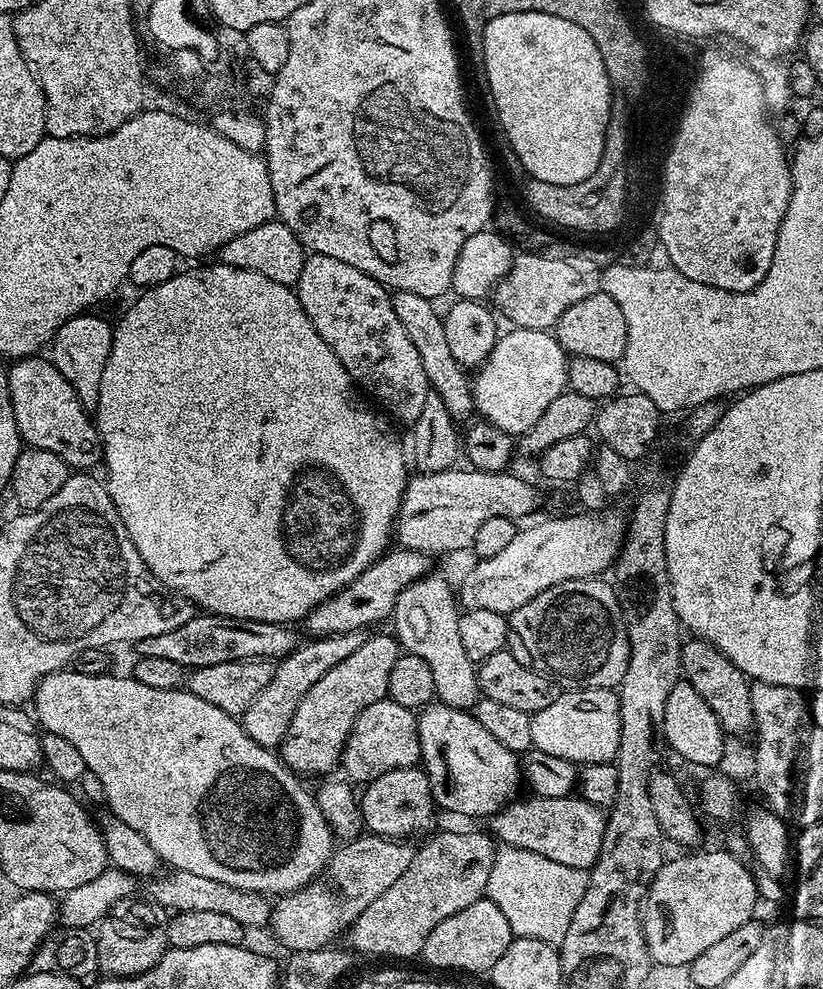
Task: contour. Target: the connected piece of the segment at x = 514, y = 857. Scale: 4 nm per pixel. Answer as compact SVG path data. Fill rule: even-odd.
M504 846L497 851L492 863L486 896L495 902L502 914L506 914L506 922L510 922L513 937L540 939L550 945L559 946L566 938L566 930L574 918L574 910L587 885L587 875L581 869L562 866L562 862L550 862L550 858L542 858L542 854L534 854L525 848Z

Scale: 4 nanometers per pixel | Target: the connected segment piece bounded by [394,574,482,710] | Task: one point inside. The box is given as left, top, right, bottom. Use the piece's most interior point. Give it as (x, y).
(426, 616)

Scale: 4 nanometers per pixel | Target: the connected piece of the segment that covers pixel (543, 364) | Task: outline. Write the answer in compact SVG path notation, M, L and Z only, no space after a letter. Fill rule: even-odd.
M513 327L499 337L494 350L488 355L487 360L479 365L477 376L474 376L472 383L472 403L475 411L483 419L488 420L498 430L508 433L513 438L523 437L546 414L546 406L554 402L566 390L568 383L568 362L569 357L561 346L559 340L551 331L538 328Z

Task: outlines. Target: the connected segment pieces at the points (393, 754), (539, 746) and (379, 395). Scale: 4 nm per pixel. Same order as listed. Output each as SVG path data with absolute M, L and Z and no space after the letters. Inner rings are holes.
M387 698L374 702L374 706L366 706L348 735L342 757L343 775L353 785L367 786L374 778L382 778L382 774L390 770L414 768L420 763L417 713L406 706L398 706L398 702Z
M576 688L557 695L546 710L531 713L535 751L566 758L577 766L615 761L620 745L620 697L610 688Z
M312 254L305 259L302 274L294 286L294 291L302 302L302 310L306 310L306 318L310 318L314 330L318 330L326 346L334 350L338 362L342 362L342 366L353 381L359 387L361 384L374 399L380 400L381 406L385 408L383 411L393 421L405 420L406 425L412 426L422 413L430 389L426 370L422 370L422 358L418 358L418 350L414 350L414 342L410 342L410 334L406 334L402 322L398 322L398 314L394 314L389 289L346 262Z

